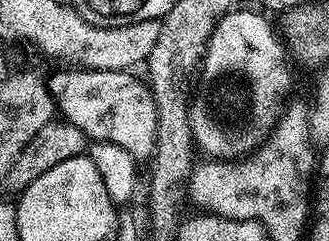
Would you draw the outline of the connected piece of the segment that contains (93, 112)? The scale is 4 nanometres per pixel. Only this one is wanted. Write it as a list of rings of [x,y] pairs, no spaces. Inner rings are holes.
[[[73,70],[61,75],[51,89],[54,103],[61,111],[62,119],[77,126],[87,135],[88,141],[116,144],[128,153],[131,160],[150,161],[155,151],[157,134],[157,110],[155,96],[142,79],[131,76],[130,71],[110,72],[109,70]]]

